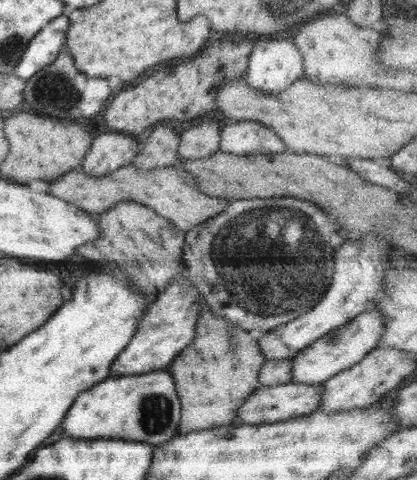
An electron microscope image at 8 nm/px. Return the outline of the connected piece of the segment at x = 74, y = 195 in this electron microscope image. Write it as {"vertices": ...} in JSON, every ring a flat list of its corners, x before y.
{"vertices":[[129,164,120,167,109,175,93,177,85,175,80,169,67,171,59,179,48,182,48,193,72,203,79,209,94,216,105,213,115,203,137,202,151,208,157,215,167,218,181,231,188,232,205,220,219,215,231,201,224,198,211,197,197,188,197,178,174,165,155,167,155,169,139,169]]}

